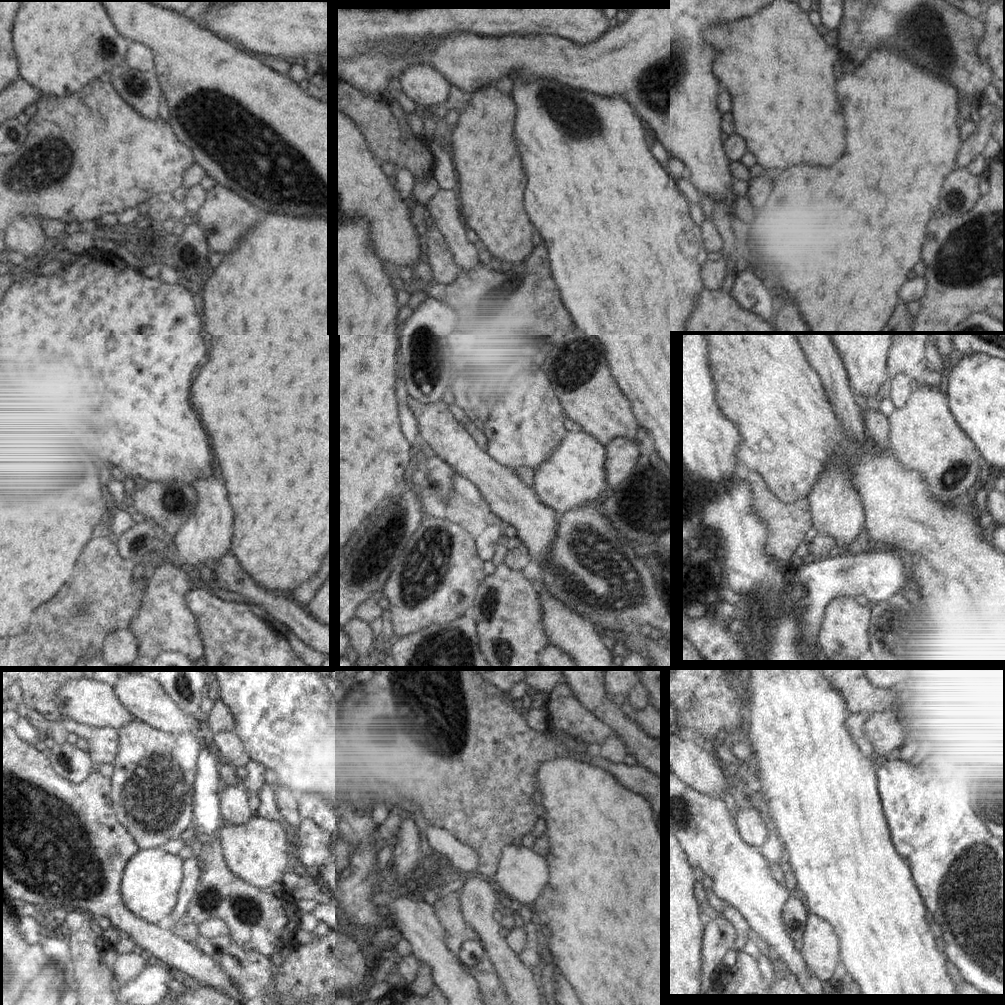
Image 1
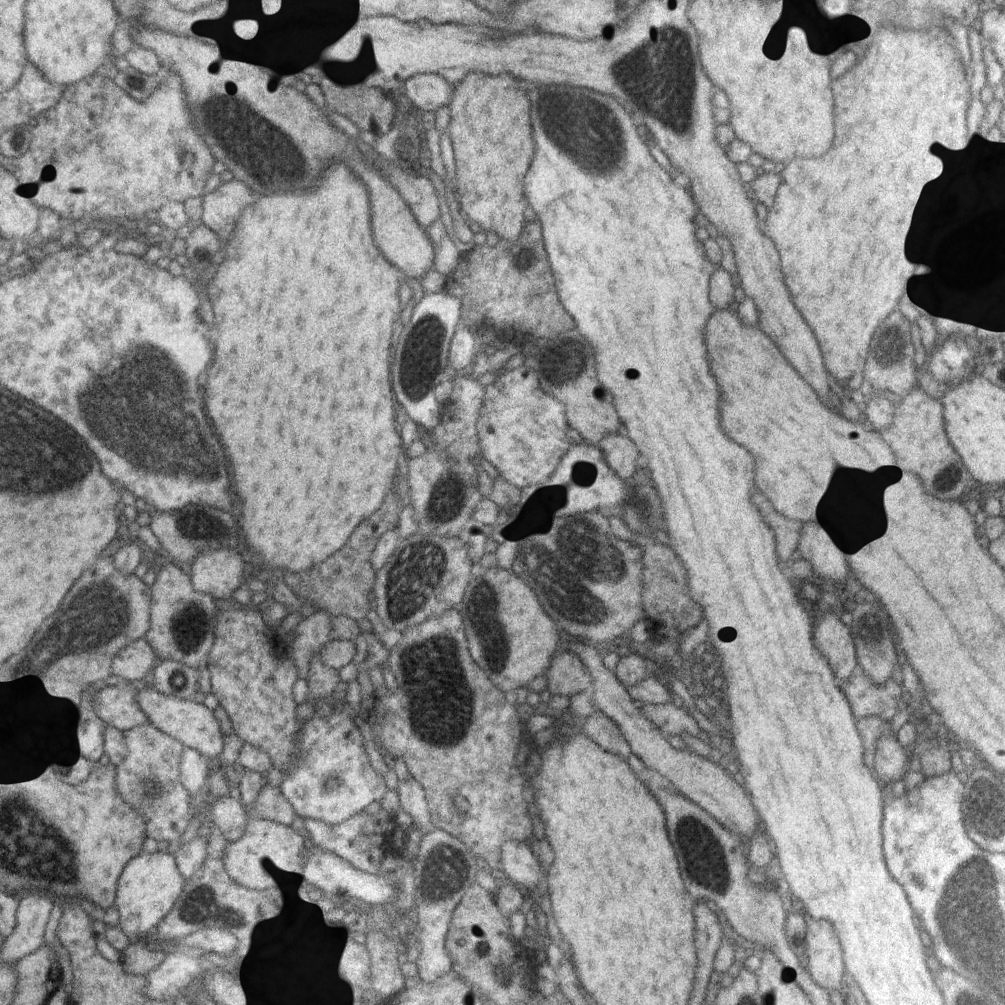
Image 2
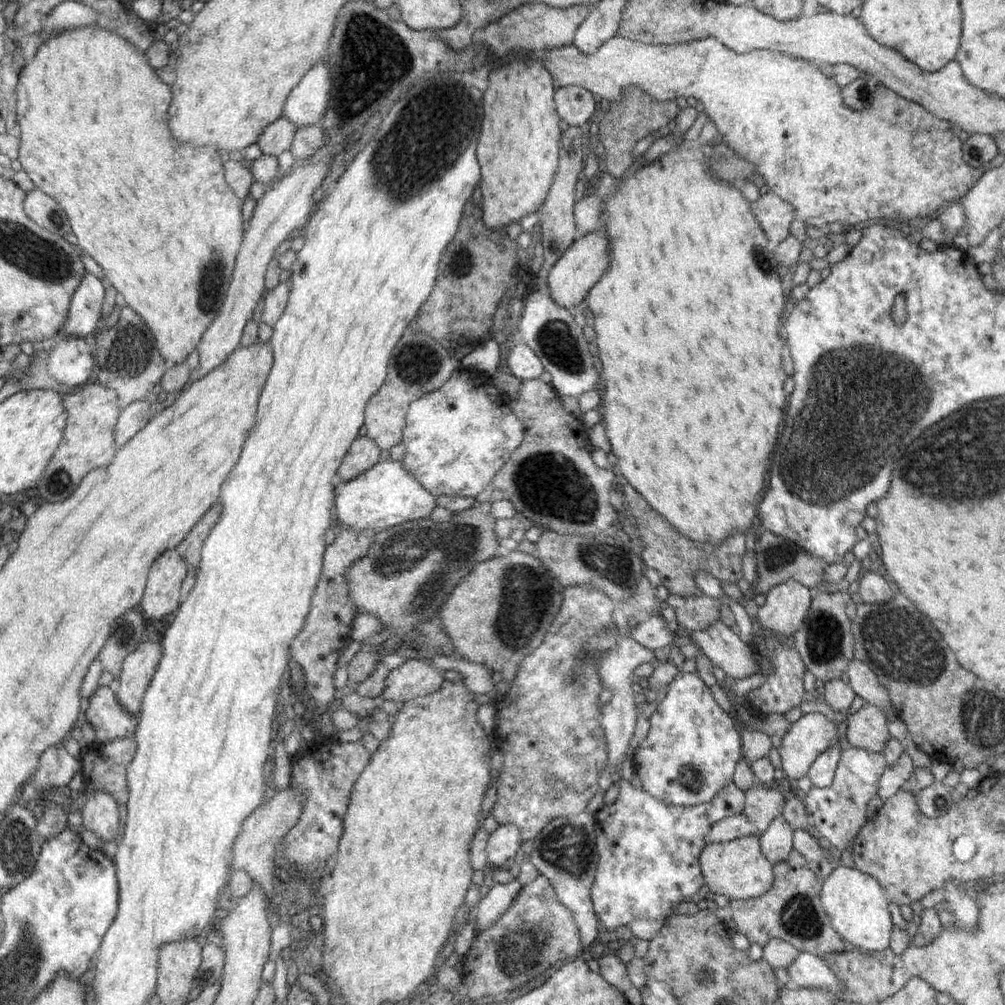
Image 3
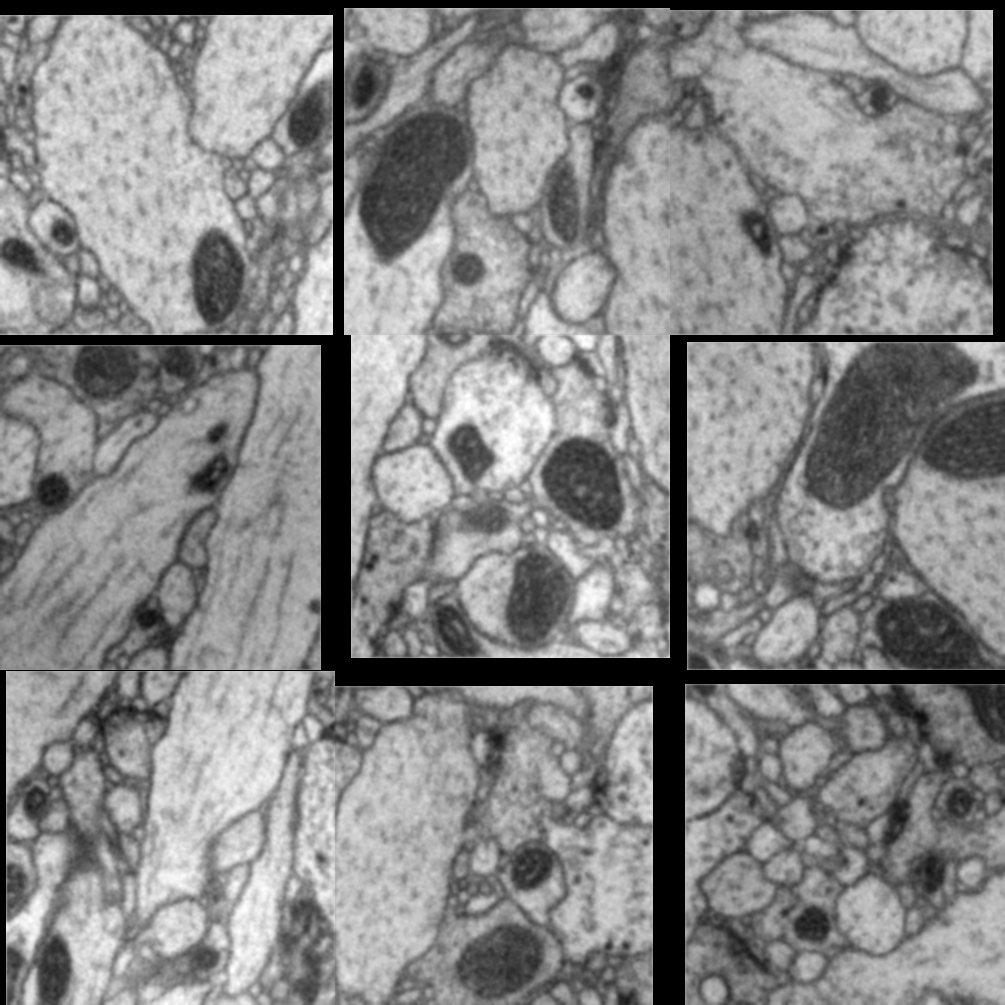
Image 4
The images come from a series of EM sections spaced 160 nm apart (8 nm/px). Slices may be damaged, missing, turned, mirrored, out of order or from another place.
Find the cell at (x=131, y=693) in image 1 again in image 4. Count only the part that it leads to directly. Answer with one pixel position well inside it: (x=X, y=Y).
(x=806, y=752)

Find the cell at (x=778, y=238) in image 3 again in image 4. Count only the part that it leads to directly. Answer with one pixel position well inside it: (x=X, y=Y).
(x=788, y=213)

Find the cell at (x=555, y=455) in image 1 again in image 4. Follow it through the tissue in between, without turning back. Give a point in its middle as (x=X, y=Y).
(x=413, y=484)

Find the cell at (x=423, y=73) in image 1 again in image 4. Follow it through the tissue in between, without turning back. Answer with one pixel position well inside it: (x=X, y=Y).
(x=582, y=99)

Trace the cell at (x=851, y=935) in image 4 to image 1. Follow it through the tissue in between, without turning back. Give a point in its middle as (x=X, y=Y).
(x=151, y=880)

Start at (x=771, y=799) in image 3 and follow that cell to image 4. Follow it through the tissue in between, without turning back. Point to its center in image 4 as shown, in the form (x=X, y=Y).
(x=798, y=821)

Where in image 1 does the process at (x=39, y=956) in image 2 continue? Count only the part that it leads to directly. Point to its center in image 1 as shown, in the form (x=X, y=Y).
(x=38, y=1004)

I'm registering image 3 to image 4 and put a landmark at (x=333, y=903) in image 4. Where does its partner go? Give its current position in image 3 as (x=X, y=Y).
(x=332, y=910)

